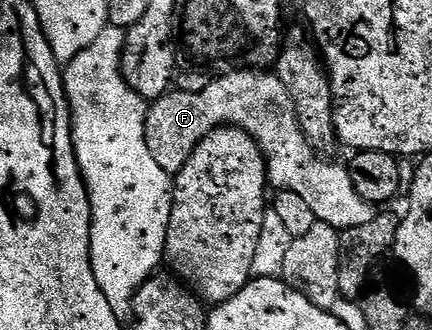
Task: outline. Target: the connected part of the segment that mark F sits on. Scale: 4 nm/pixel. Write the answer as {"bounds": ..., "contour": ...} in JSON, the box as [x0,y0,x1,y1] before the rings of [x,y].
{"bounds":[146,70,375,230],"contour":[[[270,70],[246,71],[250,72],[230,72],[219,80],[218,77],[211,79],[210,84],[199,92],[171,90],[149,105],[146,141],[160,170],[176,174],[184,162],[188,162],[198,143],[217,128],[243,128],[262,148],[269,187],[300,194],[300,198],[308,201],[319,224],[341,230],[372,222],[375,205],[360,196],[352,184],[349,167],[345,163],[329,164],[318,149],[307,142],[294,112],[292,98],[288,90],[284,90],[284,82]]]}

